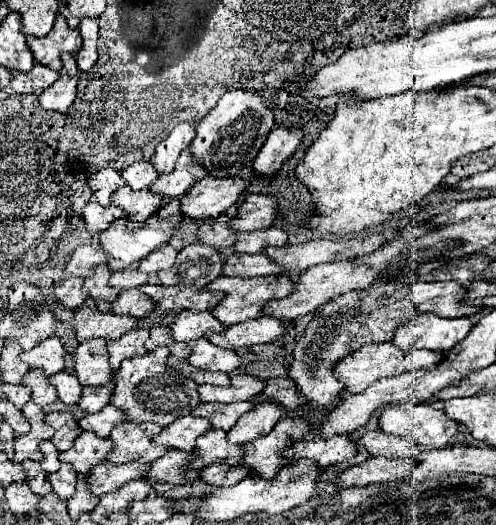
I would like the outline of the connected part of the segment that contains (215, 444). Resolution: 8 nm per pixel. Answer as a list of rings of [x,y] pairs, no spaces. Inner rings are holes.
[[[212,428],[202,438],[198,438],[196,448],[198,448],[198,454],[202,454],[202,458],[198,458],[202,466],[214,464],[216,460],[234,466],[244,458],[244,448],[240,444],[228,442],[228,432],[220,428]]]

